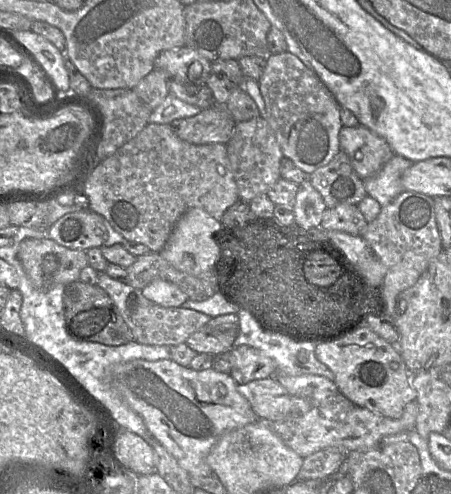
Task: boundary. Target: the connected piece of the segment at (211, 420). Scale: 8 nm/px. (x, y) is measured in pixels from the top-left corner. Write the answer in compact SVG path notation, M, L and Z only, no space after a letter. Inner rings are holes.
M137 359L113 367L108 375L108 383L123 401L141 416L150 435L166 448L190 476L212 475L207 456L218 440L229 431L259 420L248 400L238 392L238 384L231 375L217 372L213 368L196 371L183 367L172 359Z

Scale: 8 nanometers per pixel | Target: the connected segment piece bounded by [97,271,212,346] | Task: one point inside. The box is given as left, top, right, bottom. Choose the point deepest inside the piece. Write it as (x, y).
(151, 324)

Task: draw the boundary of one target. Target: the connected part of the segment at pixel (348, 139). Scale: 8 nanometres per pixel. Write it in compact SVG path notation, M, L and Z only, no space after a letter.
M361 124L343 126L339 132L339 146L361 179L377 174L394 156L385 139Z

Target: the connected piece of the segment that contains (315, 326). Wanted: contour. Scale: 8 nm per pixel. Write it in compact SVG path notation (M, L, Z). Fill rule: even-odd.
M256 217L239 229L222 227L216 239L226 236L221 246L221 280L219 291L227 300L253 314L261 325L271 325L277 330L298 338L309 335L329 335L341 331L360 317L380 311L382 292L361 279L360 274L327 237L322 227L304 229L296 224L282 225L275 217Z

